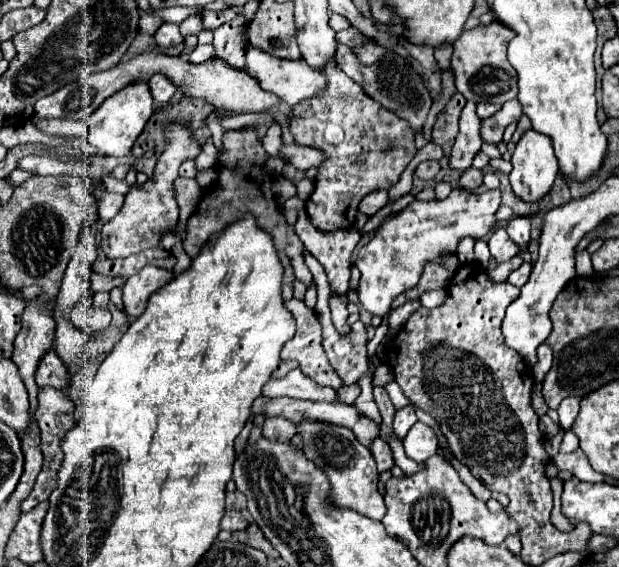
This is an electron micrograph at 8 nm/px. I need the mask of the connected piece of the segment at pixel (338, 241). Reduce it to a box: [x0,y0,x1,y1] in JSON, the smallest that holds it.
[295,210,359,294]

